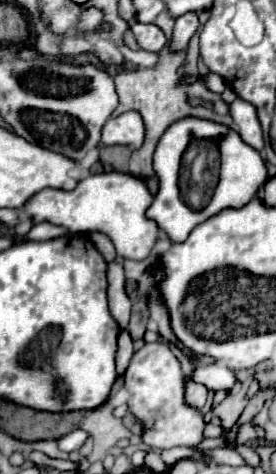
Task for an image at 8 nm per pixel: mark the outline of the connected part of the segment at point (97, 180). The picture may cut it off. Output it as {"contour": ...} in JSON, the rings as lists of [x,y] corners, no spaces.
{"contour":[[[105,172],[105,174],[93,174],[87,180],[79,182],[73,190],[55,190],[55,188],[45,188],[31,196],[27,204],[19,210],[19,216],[31,218],[33,224],[39,222],[51,222],[57,226],[67,228],[69,232],[103,232],[107,234],[115,248],[117,254],[125,260],[143,260],[149,256],[159,228],[153,220],[145,216],[147,208],[151,206],[153,196],[149,194],[145,182],[141,178],[135,178],[131,174],[123,172]]]}

